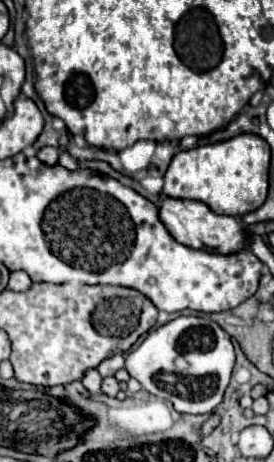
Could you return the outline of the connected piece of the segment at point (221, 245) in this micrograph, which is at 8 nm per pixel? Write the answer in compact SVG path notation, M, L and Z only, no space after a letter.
M165 198L163 206L159 208L159 216L163 220L163 224L167 226L167 230L171 232L171 236L195 250L207 250L207 252L215 252L215 254L235 254L247 246L247 230L245 226L235 218L235 216L227 216L227 214L215 214L207 204L203 202L195 202L195 200L173 200L173 198Z

